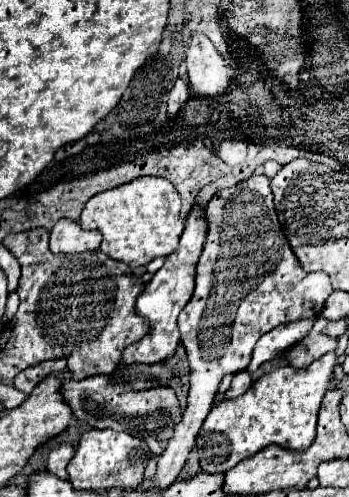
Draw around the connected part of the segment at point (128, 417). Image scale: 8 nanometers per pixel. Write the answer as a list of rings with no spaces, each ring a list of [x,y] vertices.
[[[92,376],[86,380],[62,380],[60,394],[72,408],[74,416],[92,428],[114,428],[140,438],[154,438],[162,446],[174,434],[176,424],[182,420],[182,410],[172,388],[152,388],[146,392],[128,392],[120,384],[112,384],[108,376]]]

